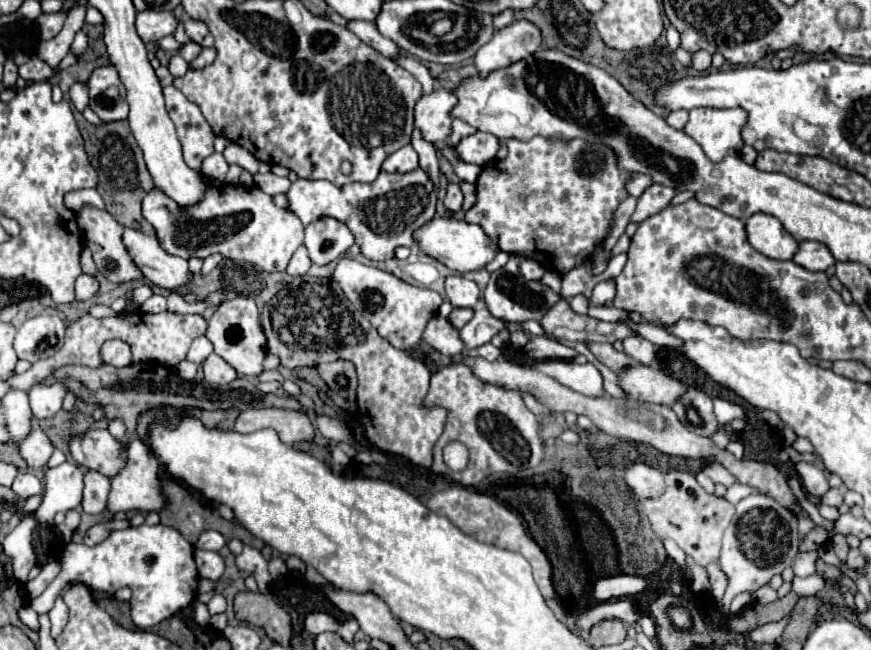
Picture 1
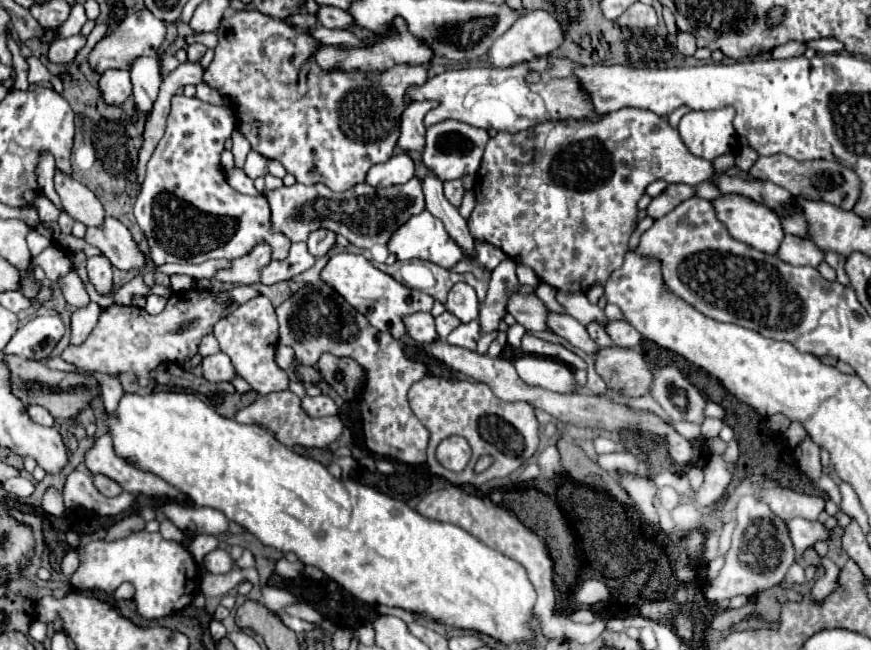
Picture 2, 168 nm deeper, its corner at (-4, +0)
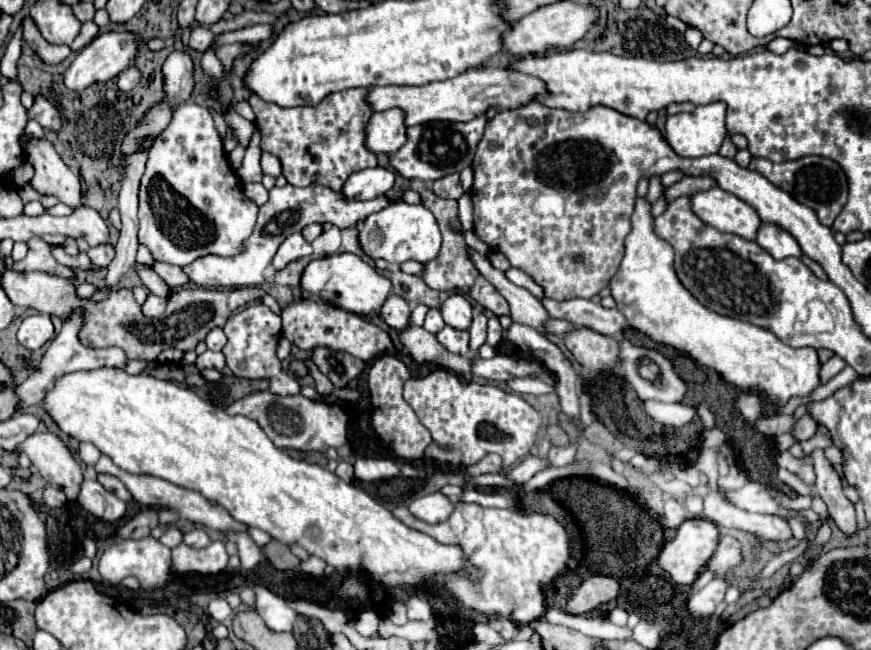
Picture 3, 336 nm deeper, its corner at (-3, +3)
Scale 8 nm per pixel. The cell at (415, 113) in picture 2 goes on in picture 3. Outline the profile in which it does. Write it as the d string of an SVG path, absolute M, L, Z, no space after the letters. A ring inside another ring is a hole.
M398 108L374 112L366 126L366 148L374 154L392 154L406 142L404 112Z

